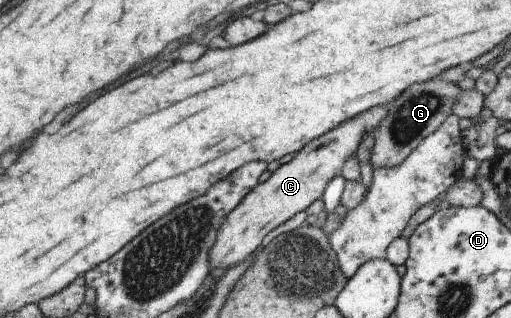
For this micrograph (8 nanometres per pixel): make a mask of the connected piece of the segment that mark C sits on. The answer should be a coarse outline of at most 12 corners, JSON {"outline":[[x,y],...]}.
{"outline":[[376,106],[308,142],[227,215],[210,270],[249,258],[319,199],[386,114]]}

